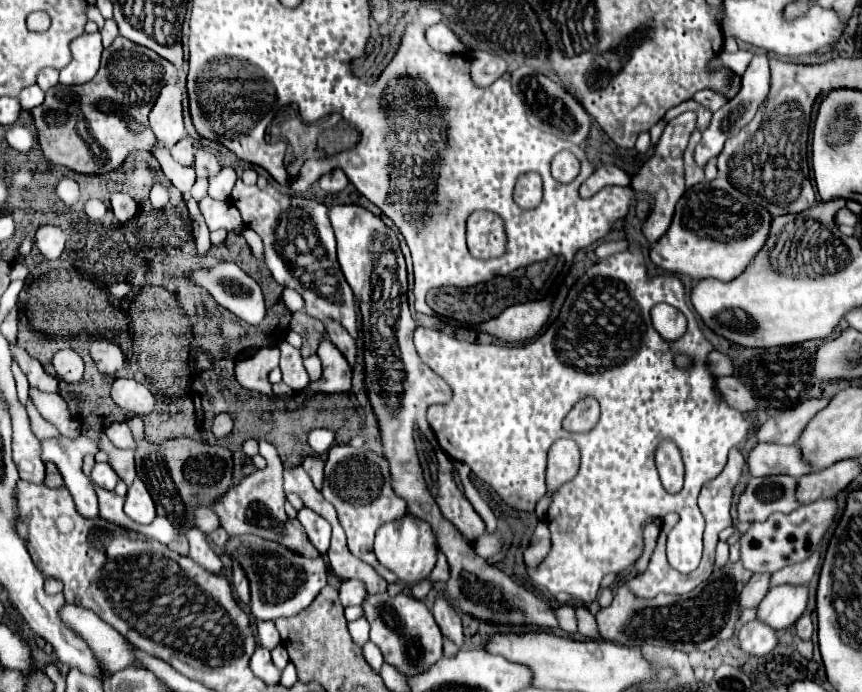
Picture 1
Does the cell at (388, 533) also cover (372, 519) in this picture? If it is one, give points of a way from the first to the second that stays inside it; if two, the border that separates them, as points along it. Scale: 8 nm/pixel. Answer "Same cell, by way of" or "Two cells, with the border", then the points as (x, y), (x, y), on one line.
Two cells, with the border (399, 580), (396, 573), (384, 567), (378, 561), (374, 553), (373, 544), (378, 529), (384, 523), (400, 518), (408, 512)

